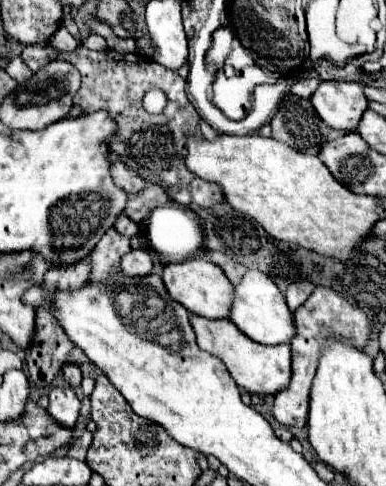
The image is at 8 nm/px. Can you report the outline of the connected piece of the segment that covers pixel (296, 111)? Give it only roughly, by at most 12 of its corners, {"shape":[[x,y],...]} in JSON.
{"shape":[[291,93],[271,121],[273,139],[307,155],[347,133]]}

